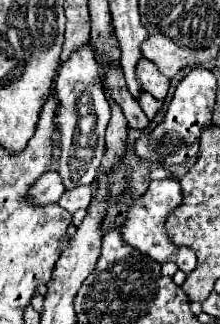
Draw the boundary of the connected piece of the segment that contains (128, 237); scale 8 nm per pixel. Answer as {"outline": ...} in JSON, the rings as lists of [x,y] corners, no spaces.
{"outline":[[[165,178],[165,180],[153,180],[147,188],[147,192],[137,198],[129,210],[127,210],[127,218],[121,224],[121,236],[123,242],[135,250],[139,250],[141,254],[147,254],[149,258],[153,258],[155,262],[163,264],[163,262],[175,262],[183,272],[191,272],[195,268],[195,252],[191,248],[177,248],[171,244],[171,240],[167,238],[167,232],[163,230],[163,220],[167,218],[167,214],[181,202],[181,188],[179,182],[173,178]]]}

